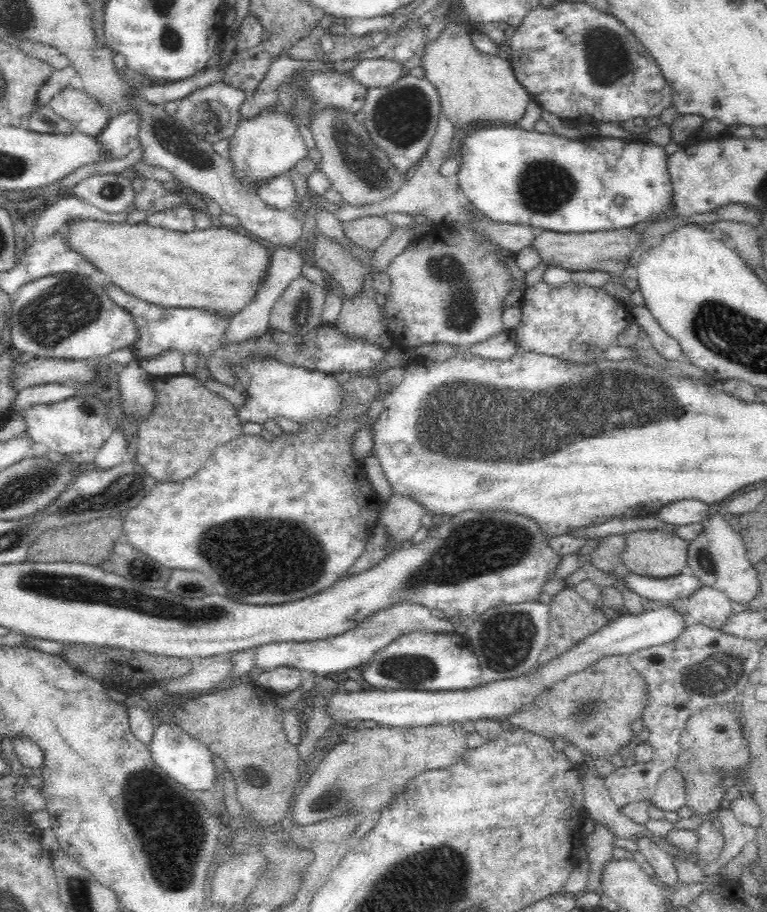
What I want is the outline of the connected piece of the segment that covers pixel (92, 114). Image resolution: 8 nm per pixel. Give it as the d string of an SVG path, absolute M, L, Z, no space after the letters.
M67 86L49 102L50 107L73 125L73 130L90 136L100 134L111 118L107 110L83 91Z

